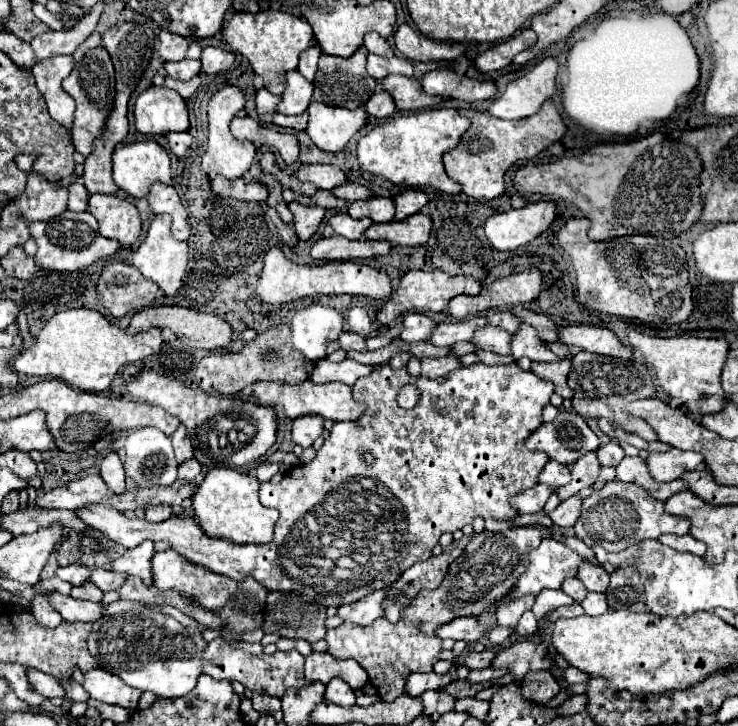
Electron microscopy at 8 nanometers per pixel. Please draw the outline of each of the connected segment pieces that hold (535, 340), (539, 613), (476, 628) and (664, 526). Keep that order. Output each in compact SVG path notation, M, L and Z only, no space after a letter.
M524 324L512 340L512 356L518 360L522 356L528 356L530 360L538 360L538 362L558 362L560 356L556 356L546 342L540 340L540 336L536 334L536 330L528 324Z
M542 590L538 596L536 596L536 602L532 606L532 612L536 616L536 620L544 618L548 612L556 610L558 606L564 606L564 604L572 604L574 600L568 598L568 594L564 594L562 590Z
M456 618L442 626L442 630L436 630L440 638L452 638L452 640L468 640L478 642L486 634L486 626L480 624L476 618Z
M620 480L606 482L602 490L584 498L582 514L574 526L578 538L582 538L588 546L600 544L610 552L624 550L646 538L660 538L662 534L688 534L690 522L688 518L668 514L664 510L664 502L652 498L642 486L624 484Z

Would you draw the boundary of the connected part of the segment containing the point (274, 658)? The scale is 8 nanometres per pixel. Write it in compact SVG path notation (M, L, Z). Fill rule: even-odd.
M216 638L208 644L208 650L204 650L204 674L210 674L216 680L232 680L244 684L252 692L262 692L270 696L282 696L288 688L302 688L308 684L304 678L304 656L296 650L288 652L276 652L272 656L268 654L248 654L246 650L232 648L226 640Z

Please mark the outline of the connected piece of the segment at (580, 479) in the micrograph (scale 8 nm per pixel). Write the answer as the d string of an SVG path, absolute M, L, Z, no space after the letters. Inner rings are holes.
M588 452L586 456L576 460L576 464L572 466L572 480L566 486L558 488L556 494L560 496L560 500L566 500L578 494L582 488L588 488L598 480L598 472L600 472L600 464L596 458L596 452Z

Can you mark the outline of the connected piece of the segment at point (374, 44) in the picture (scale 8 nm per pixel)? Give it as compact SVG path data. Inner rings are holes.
M366 34L366 36L364 36L364 46L368 48L368 52L378 54L378 56L384 56L384 58L394 56L392 46L390 46L382 36L378 36L378 34Z

